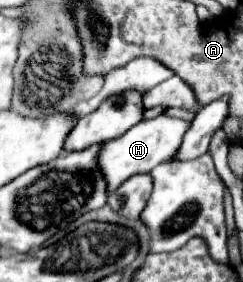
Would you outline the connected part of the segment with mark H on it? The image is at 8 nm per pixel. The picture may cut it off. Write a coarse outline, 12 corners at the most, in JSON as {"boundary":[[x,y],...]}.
{"boundary":[[140,121],[98,151],[108,191],[170,161],[188,121]]}

